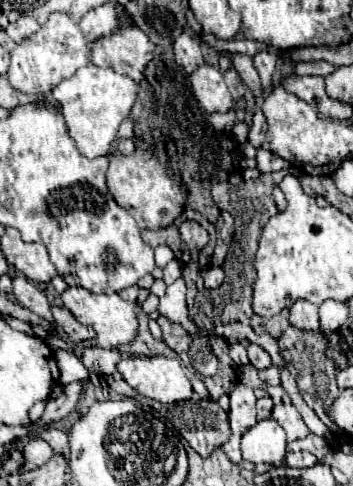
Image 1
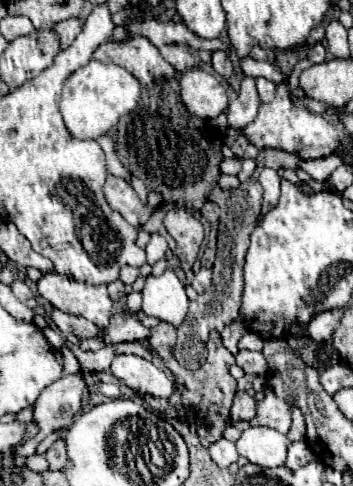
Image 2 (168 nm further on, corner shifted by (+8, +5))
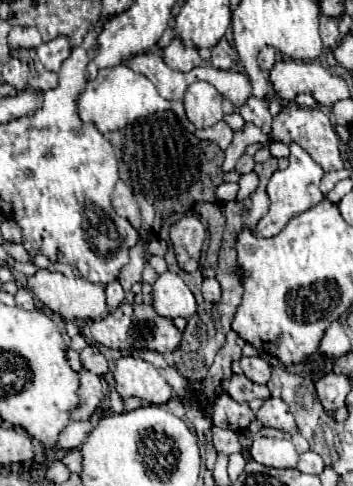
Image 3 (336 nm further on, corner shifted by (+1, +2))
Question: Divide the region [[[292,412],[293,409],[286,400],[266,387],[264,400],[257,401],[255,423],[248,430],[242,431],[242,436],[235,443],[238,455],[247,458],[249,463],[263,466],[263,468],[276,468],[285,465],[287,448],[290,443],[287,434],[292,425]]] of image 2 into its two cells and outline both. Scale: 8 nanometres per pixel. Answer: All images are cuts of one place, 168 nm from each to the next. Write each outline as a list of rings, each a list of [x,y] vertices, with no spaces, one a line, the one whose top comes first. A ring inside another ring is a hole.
[[[266,387],[264,400],[257,401],[254,422],[259,426],[267,426],[280,434],[287,435],[292,425],[292,412],[293,409],[286,400]]]
[[[255,423],[248,430],[242,431],[241,435],[235,443],[240,457],[243,456],[249,463],[263,468],[285,465],[290,443],[287,435]]]

